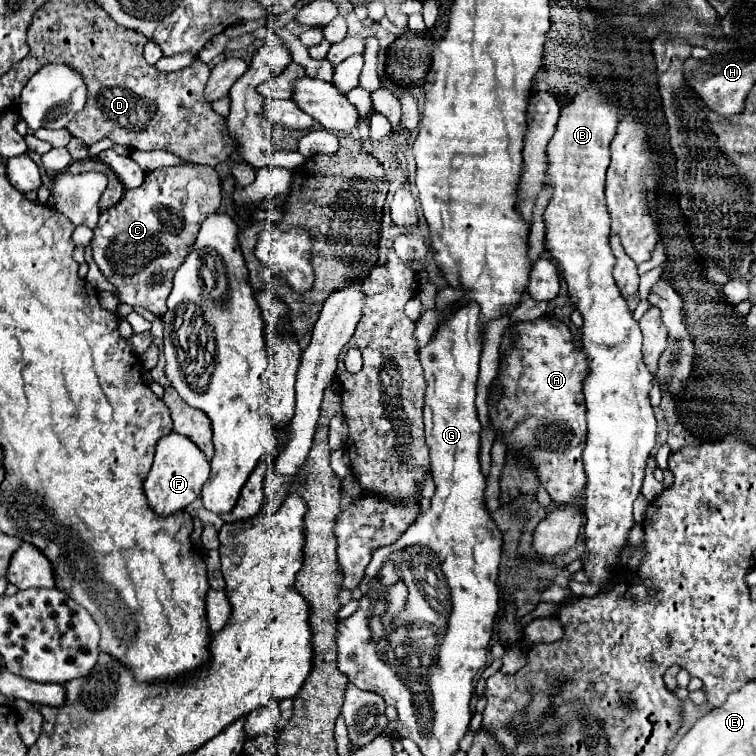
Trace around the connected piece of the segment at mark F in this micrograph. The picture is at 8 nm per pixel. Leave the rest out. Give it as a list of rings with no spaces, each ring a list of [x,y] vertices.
[[[171,432],[157,444],[153,466],[147,478],[143,480],[143,492],[149,500],[151,510],[157,516],[167,518],[175,512],[185,510],[201,494],[201,488],[207,482],[207,478],[209,478],[209,460],[203,456],[203,452],[187,436]]]

